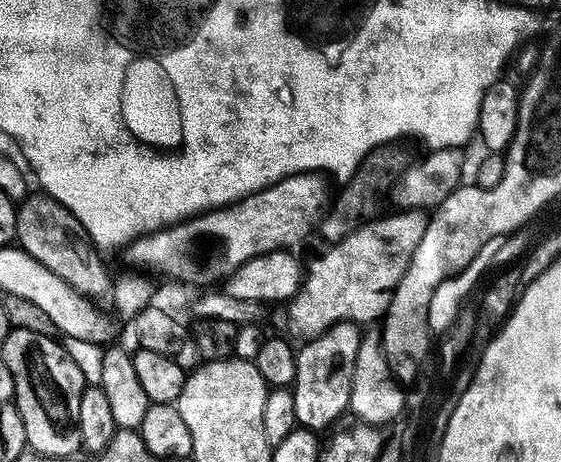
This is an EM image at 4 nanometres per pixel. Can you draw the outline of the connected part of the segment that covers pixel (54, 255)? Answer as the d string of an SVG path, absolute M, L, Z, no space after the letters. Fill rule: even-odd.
M32 195L19 202L16 218L16 241L38 263L42 263L58 279L70 283L79 293L100 303L103 297L111 298L114 293L114 277L104 266L101 250L90 239L86 227L78 223L76 216L65 205L47 195Z

